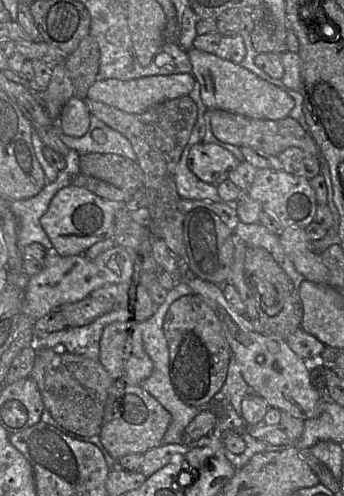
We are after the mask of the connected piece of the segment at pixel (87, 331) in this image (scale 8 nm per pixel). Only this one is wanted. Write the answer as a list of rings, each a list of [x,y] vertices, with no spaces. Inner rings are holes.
[[[130,307],[115,309],[105,313],[83,326],[67,327],[64,330],[47,334],[36,334],[36,351],[38,348],[65,350],[80,354],[93,360],[99,359],[99,342],[103,328],[114,321],[133,319]]]

